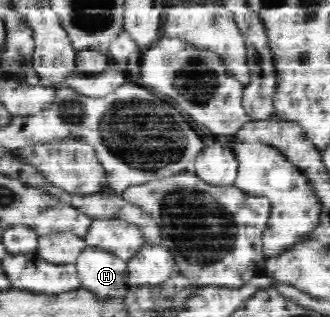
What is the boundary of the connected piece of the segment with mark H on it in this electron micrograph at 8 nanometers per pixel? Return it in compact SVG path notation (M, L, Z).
M86 247L76 260L81 288L102 301L124 301L131 284L127 281L126 261L109 250Z

